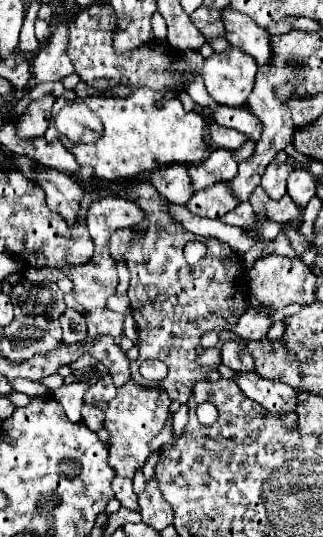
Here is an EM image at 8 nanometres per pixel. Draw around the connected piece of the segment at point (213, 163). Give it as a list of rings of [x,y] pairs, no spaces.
[[[215,149],[207,161],[187,167],[193,191],[203,191],[219,181],[229,183],[237,173],[237,163],[227,149]]]

